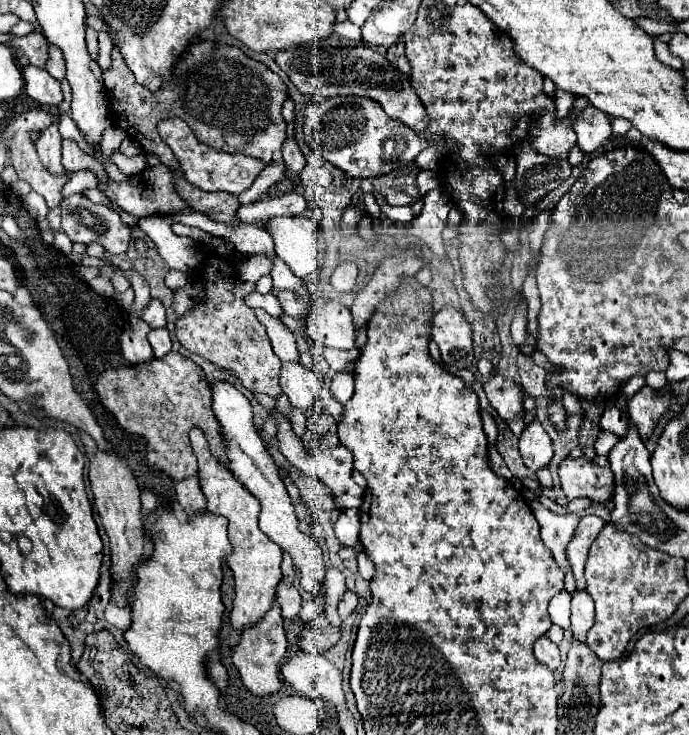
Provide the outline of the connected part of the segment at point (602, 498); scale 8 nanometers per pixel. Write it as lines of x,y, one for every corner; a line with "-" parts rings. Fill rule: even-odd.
586,457
562,459
558,467
564,495
572,501
576,497
588,497
594,503
606,503
614,493
614,475
608,467
598,467

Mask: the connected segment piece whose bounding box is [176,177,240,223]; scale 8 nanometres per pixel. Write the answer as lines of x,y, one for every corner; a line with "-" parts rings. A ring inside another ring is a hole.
182,177
176,181
178,193
184,197
184,201
194,209
204,213
206,217
222,223
240,223
234,219
238,209
238,199
230,193
204,193
202,189
196,189
188,185

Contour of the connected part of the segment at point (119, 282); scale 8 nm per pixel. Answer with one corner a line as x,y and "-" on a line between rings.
112,265
112,269
114,271
112,284
114,286
115,292
120,293
128,290
130,288
130,284
128,280
123,276
122,269
118,269
118,267
114,267
114,265

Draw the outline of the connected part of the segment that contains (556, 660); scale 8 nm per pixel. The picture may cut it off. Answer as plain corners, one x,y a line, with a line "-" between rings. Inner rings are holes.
548,635
540,637
536,643
534,643
534,655
540,663
544,663
546,667
550,667
552,671
560,665
560,651
558,651
558,645
554,645

